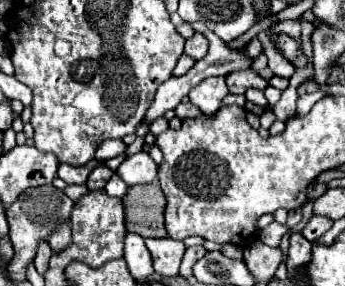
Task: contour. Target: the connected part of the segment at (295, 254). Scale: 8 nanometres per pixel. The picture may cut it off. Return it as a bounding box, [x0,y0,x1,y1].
[288,232,312,270]

